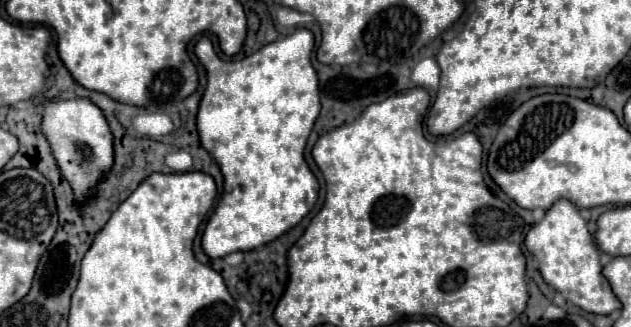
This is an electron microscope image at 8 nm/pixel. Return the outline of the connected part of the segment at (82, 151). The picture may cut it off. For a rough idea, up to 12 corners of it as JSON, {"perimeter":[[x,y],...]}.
{"perimeter":[[91,100],[45,102],[43,132],[79,202],[111,168]]}

